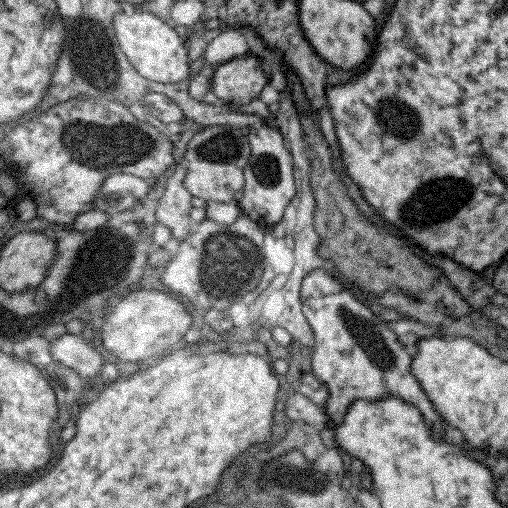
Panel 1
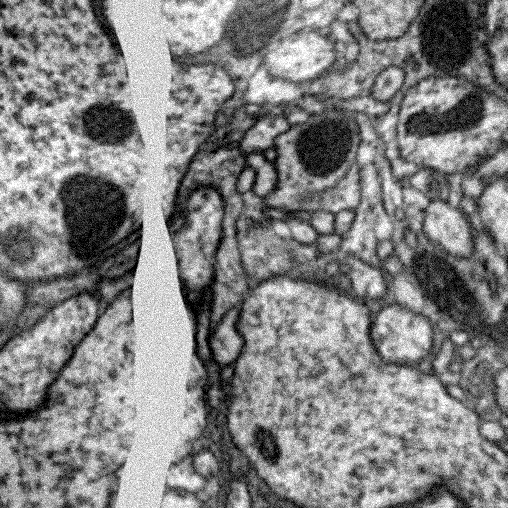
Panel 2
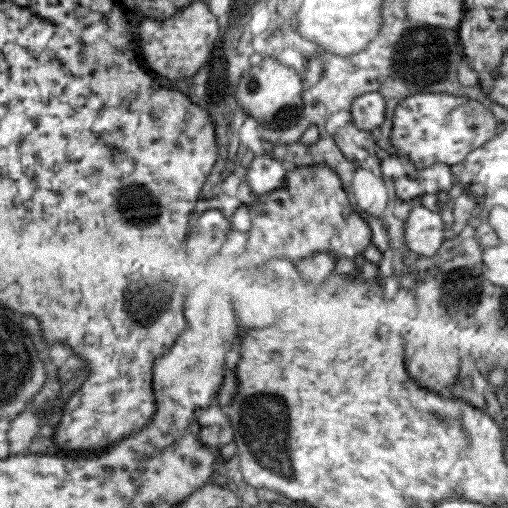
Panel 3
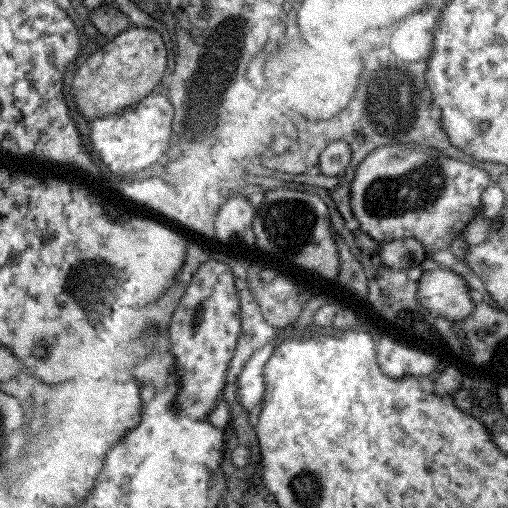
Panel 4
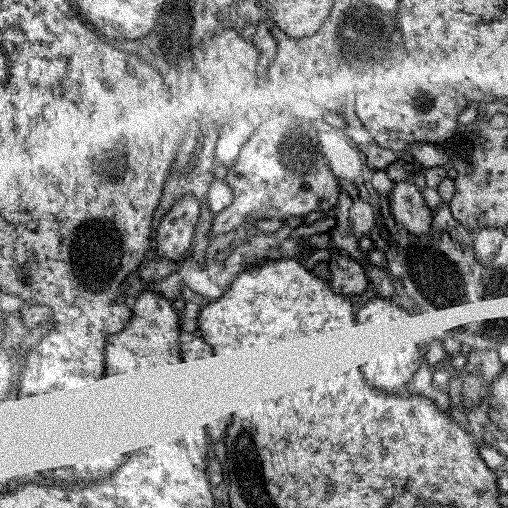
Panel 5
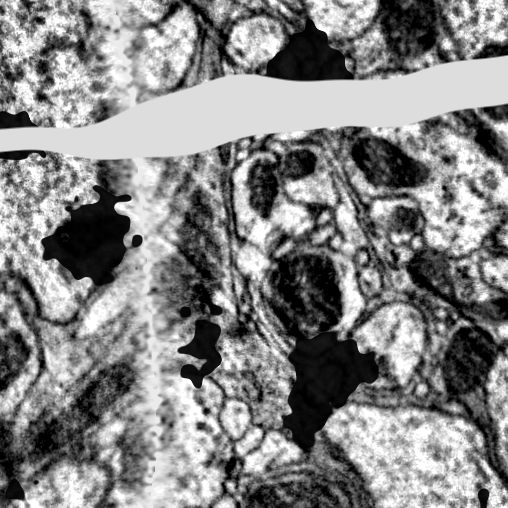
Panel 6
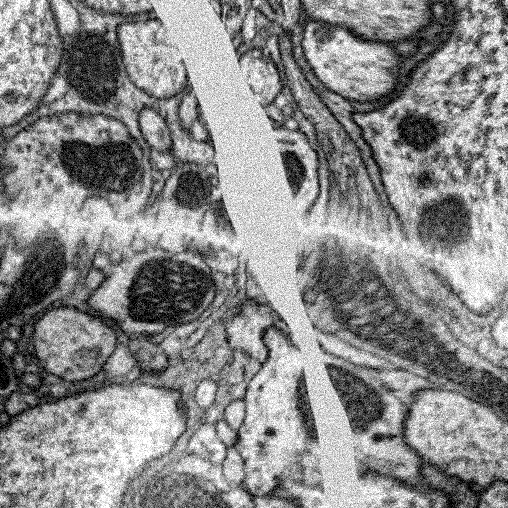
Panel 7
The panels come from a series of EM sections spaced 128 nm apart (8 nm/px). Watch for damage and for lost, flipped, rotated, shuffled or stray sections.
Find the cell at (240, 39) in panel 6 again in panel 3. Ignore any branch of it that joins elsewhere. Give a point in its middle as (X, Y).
(275, 95)

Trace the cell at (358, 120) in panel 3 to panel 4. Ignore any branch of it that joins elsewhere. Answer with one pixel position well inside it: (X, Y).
(336, 159)

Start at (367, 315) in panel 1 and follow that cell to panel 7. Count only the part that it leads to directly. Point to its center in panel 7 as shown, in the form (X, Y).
(297, 421)

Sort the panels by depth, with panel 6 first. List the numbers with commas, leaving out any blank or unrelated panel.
6, 7, 1, 4, 2, 5, 3

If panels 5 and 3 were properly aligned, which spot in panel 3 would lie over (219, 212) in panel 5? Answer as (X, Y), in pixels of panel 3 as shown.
(247, 243)

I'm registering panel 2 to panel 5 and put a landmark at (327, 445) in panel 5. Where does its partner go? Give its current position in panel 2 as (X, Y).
(333, 398)

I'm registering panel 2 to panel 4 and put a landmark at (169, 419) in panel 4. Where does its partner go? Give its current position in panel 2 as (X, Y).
(109, 349)

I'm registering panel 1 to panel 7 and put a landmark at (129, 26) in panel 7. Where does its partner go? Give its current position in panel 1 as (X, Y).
(125, 17)

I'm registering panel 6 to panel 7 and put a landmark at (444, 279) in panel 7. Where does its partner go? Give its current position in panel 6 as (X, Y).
(91, 311)

